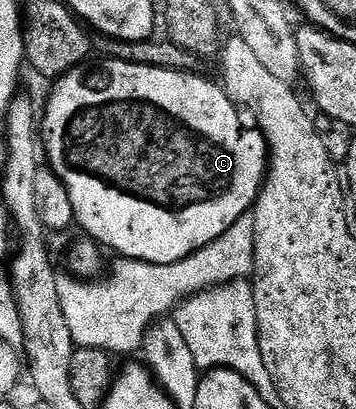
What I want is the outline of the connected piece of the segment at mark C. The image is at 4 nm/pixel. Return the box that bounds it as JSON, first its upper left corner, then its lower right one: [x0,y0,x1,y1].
[39,58,267,263]

